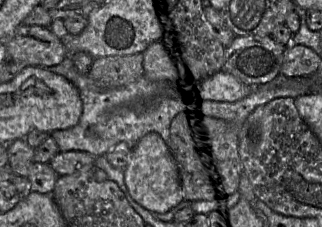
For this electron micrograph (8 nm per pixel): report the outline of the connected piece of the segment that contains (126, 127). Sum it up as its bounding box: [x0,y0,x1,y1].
[46,55,217,198]

